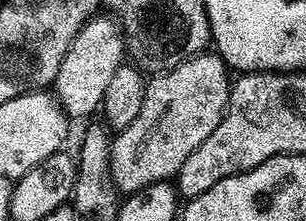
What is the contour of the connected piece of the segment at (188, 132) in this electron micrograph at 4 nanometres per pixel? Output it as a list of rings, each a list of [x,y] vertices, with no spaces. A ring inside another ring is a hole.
[[[215,52],[197,54],[196,57],[178,64],[173,70],[166,70],[162,74],[149,77],[146,82],[142,108],[134,120],[126,129],[119,131],[111,139],[112,154],[108,157],[108,174],[113,187],[121,195],[133,194],[135,190],[146,188],[155,182],[167,182],[175,179],[176,173],[186,164],[190,152],[218,128],[218,124],[224,115],[224,109],[228,106],[230,93],[229,67],[223,58]]]

